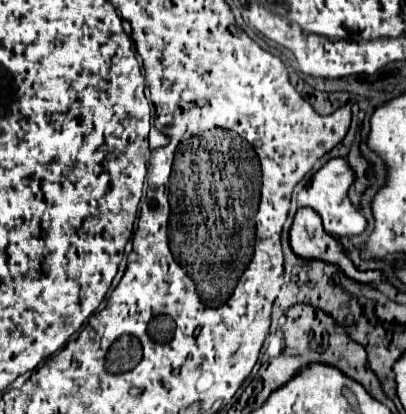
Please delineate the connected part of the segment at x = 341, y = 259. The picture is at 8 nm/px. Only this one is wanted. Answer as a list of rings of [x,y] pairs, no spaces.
[[[301,207],[293,219],[291,249],[303,259],[311,257],[311,259],[335,263],[355,281],[371,283],[371,281],[383,279],[381,271],[365,271],[365,273],[357,271],[355,265],[349,261],[349,257],[343,253],[343,249],[337,245],[335,237],[331,237],[323,231],[321,219],[311,207]]]

